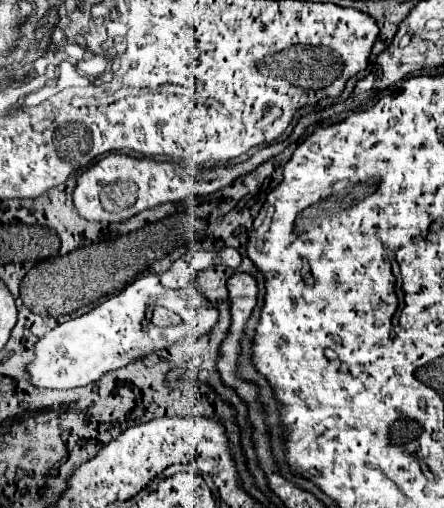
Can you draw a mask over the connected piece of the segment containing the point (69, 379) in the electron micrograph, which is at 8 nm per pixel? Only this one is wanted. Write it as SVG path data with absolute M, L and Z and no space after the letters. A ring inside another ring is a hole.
M156 274L142 276L128 284L122 292L112 294L108 300L98 304L84 316L72 318L64 324L58 324L54 330L40 336L34 344L34 360L26 366L30 384L36 388L56 388L70 390L86 386L100 380L102 374L122 368L134 360L144 358L150 352L166 348L178 340L190 336L206 334L218 320L218 310L206 302L206 298L194 288L168 290L160 284ZM164 306L176 310L182 316L182 324L176 328L158 328L152 324L152 310Z

